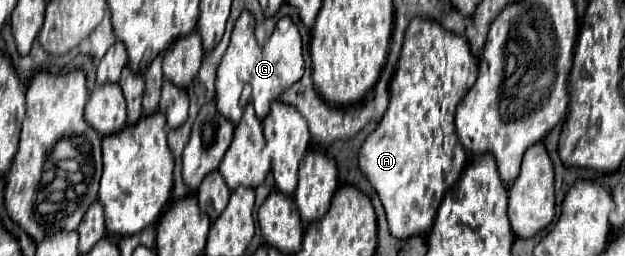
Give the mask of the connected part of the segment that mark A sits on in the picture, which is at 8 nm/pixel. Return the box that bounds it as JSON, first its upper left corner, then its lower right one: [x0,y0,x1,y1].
[360,17,478,237]

